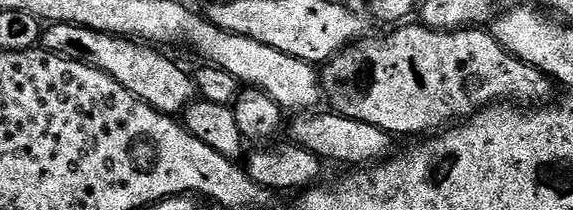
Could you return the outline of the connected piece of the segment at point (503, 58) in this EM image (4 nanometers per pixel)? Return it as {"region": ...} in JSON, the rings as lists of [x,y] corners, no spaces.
{"region":[[[414,22],[395,26],[391,30],[395,30],[391,35],[371,34],[369,37],[356,39],[321,68],[322,86],[328,99],[334,102],[332,107],[337,114],[347,115],[356,121],[364,121],[368,125],[376,125],[394,137],[398,135],[422,137],[453,124],[455,120],[465,121],[499,101],[549,100],[546,98],[549,97],[552,86],[550,76],[545,75],[539,67],[528,65],[511,51],[504,50],[494,40],[489,30],[440,31],[436,27]]]}

